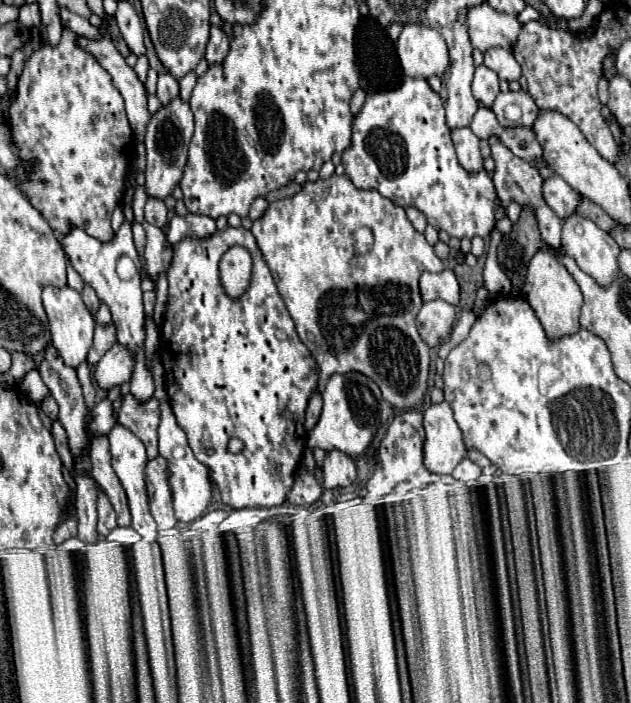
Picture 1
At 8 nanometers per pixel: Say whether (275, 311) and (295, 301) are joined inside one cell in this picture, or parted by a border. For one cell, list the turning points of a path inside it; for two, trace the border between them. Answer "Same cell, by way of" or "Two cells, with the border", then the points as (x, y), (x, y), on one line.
Two cells, with the border (270, 270), (281, 298), (284, 300), (286, 309), (290, 317), (292, 317), (296, 333), (302, 342)

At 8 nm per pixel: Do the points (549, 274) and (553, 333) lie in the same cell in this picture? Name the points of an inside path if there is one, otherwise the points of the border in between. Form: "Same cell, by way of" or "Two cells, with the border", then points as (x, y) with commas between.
Same cell, by way of (555, 303)

